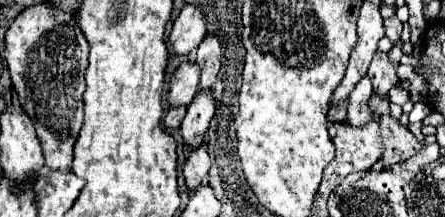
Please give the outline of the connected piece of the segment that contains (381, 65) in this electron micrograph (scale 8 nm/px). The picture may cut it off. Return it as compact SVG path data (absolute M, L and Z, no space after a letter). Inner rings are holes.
M377 52L373 56L367 74L373 82L373 92L381 98L387 98L389 90L399 82L397 74L395 74L395 66L389 62L387 54L383 54L383 52Z

